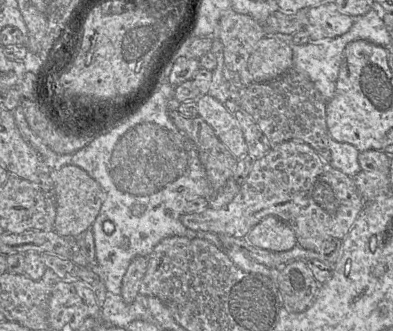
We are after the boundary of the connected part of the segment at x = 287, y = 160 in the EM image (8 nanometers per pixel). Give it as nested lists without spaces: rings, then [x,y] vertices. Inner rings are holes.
[[[289,140],[273,147],[263,157],[254,161],[249,175],[229,204],[219,209],[209,206],[202,212],[184,214],[182,223],[194,231],[244,238],[262,219],[274,216],[293,229],[297,245],[308,250],[320,251],[326,240],[331,238],[342,240],[347,235],[365,205],[352,177],[333,168],[308,144],[298,140]]]

